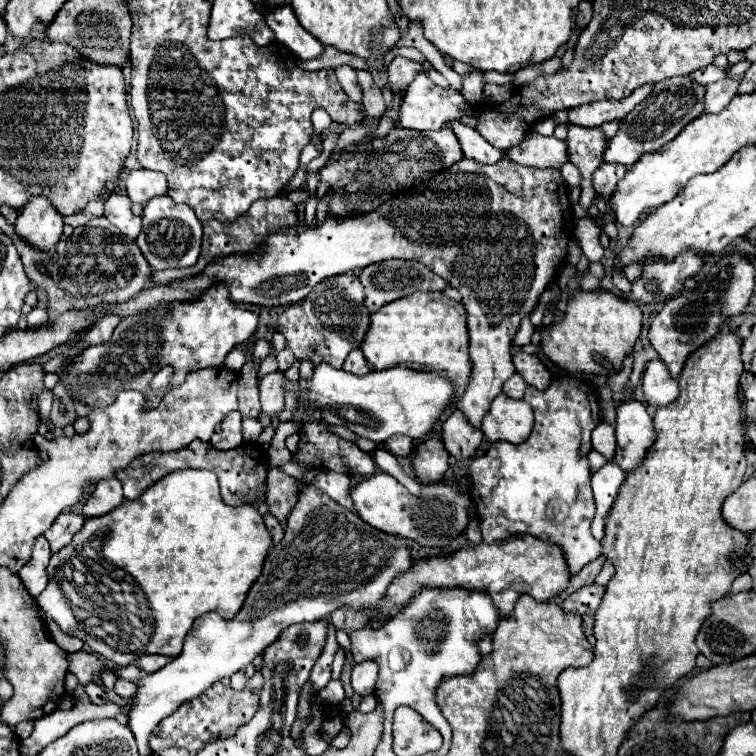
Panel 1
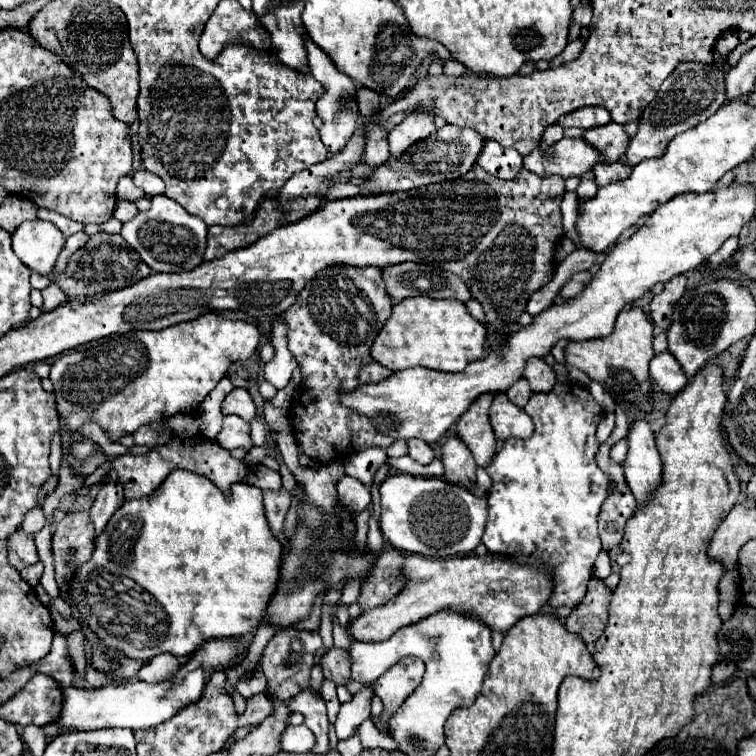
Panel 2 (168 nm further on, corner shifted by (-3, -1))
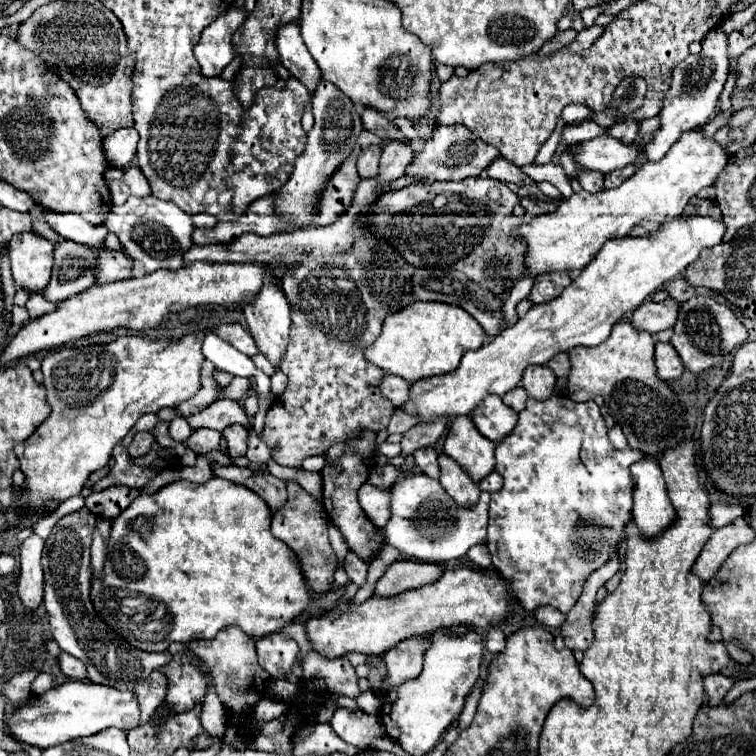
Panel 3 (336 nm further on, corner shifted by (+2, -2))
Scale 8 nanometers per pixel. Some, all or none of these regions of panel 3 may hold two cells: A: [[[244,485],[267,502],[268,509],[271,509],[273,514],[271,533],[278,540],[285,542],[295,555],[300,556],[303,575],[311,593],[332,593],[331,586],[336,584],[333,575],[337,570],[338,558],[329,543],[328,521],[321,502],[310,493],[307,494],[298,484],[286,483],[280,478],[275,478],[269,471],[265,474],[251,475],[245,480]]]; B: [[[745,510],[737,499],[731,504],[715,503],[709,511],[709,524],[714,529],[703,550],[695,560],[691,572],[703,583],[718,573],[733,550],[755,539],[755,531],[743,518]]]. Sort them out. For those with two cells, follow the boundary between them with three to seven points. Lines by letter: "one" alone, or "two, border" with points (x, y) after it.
A: two, border (287, 483), (287, 498), (284, 504), (273, 514)
B: two, border (742, 516), (735, 517), (728, 523), (714, 529)

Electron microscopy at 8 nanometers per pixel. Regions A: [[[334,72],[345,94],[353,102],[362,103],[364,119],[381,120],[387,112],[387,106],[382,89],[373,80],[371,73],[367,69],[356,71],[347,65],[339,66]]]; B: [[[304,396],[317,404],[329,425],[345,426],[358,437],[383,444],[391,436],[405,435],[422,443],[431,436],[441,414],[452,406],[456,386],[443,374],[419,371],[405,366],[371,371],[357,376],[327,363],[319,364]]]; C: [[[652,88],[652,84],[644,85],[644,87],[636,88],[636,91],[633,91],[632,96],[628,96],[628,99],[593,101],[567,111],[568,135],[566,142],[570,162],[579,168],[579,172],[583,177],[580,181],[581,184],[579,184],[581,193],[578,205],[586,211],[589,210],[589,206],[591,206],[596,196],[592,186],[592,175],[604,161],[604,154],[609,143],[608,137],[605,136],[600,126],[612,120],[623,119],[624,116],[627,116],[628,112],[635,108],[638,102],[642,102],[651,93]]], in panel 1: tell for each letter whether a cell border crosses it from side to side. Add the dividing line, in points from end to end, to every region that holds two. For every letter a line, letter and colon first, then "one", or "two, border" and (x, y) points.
A: two, border (356, 71), (362, 93), (362, 102)
B: one
C: two, border (568, 125), (572, 123), (584, 127), (599, 127)

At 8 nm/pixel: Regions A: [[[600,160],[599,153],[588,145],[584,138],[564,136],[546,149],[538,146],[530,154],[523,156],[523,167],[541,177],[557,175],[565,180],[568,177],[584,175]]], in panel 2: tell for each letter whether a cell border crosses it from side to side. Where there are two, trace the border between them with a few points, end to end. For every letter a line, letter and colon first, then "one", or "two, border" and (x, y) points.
A: one

